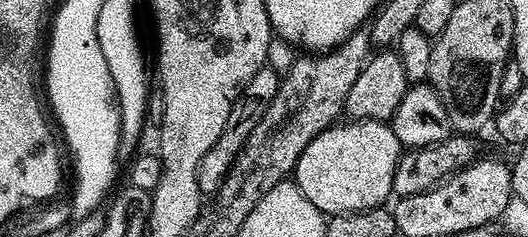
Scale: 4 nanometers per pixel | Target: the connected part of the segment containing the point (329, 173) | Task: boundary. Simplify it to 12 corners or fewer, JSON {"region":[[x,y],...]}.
{"region":[[382,120],[314,136],[293,182],[324,214],[392,199],[401,155]]}

